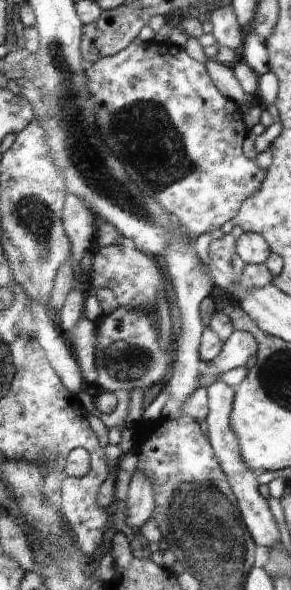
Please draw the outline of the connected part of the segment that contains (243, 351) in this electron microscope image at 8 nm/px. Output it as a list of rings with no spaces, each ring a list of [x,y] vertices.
[[[235,330],[223,343],[221,352],[210,362],[204,363],[201,369],[201,385],[207,386],[216,381],[220,372],[246,365],[252,355],[259,351],[260,343],[252,332]]]

